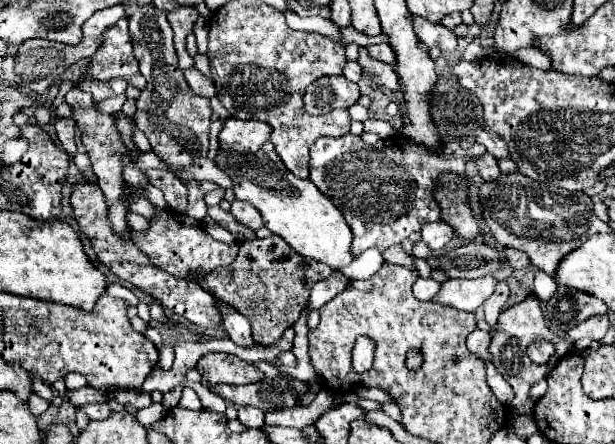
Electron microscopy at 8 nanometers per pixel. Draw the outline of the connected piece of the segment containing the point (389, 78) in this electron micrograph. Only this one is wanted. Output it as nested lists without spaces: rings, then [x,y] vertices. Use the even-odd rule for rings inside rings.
[[[360,46],[358,64],[362,66],[364,72],[370,74],[370,78],[372,78],[374,84],[386,86],[386,88],[390,88],[390,90],[394,90],[394,92],[400,90],[400,82],[398,82],[398,76],[396,76],[396,72],[394,72],[394,68],[392,68],[390,64],[386,64],[386,62],[378,62],[378,60],[370,58],[370,54],[366,52],[364,46]]]

